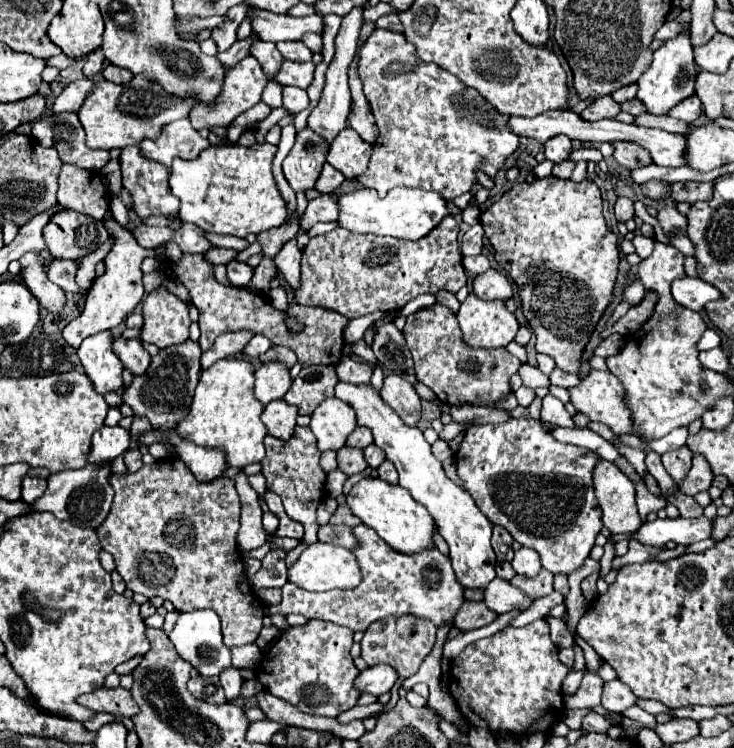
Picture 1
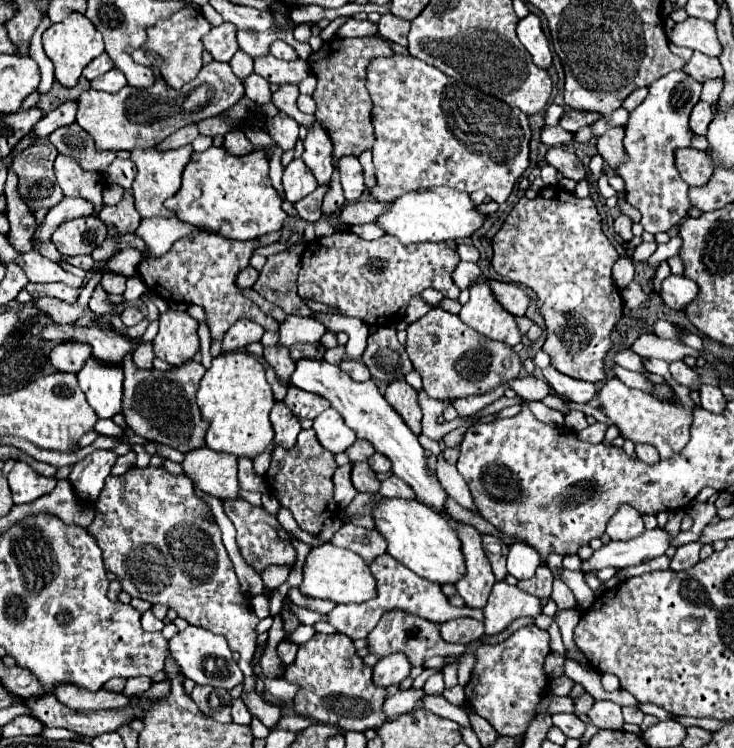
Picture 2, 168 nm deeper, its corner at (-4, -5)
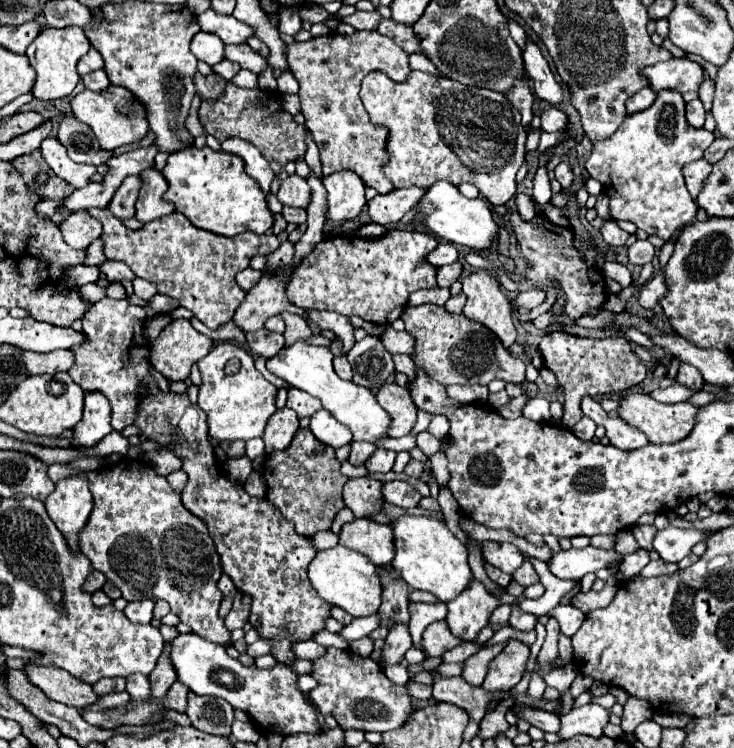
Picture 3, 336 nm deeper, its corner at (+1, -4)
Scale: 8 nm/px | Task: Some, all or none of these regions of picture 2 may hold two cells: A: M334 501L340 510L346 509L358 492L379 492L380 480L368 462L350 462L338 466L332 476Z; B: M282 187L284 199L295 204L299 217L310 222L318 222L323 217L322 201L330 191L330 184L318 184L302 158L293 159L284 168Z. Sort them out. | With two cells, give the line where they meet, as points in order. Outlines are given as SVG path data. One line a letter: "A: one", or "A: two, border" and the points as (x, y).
A: two, border (352, 464), (350, 480), (358, 491)
B: two, border (318, 184), (313, 190), (294, 203)

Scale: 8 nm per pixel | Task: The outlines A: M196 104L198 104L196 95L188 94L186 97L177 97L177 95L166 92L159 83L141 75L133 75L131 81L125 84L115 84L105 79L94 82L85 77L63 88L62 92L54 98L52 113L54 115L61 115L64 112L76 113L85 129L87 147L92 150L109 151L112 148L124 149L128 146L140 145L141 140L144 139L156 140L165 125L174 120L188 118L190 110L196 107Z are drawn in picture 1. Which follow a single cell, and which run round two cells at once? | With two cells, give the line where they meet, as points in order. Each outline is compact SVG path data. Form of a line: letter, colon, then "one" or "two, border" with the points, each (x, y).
A: two, border (94, 82), (84, 98), (76, 113)

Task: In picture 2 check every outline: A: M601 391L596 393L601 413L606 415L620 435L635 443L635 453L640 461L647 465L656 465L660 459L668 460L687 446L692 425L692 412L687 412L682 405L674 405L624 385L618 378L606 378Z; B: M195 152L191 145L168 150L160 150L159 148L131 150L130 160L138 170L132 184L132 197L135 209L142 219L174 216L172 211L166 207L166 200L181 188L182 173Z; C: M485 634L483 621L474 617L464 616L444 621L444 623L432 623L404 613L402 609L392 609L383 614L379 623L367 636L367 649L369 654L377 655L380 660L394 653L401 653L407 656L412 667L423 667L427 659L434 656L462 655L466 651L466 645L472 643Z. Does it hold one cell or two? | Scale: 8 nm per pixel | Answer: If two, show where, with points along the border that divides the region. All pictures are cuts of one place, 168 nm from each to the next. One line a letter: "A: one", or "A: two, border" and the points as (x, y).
A: two, border (635, 444), (650, 444), (660, 458)
B: one
C: two, border (440, 624), (439, 633), (445, 640), (455, 643), (461, 642), (465, 645)

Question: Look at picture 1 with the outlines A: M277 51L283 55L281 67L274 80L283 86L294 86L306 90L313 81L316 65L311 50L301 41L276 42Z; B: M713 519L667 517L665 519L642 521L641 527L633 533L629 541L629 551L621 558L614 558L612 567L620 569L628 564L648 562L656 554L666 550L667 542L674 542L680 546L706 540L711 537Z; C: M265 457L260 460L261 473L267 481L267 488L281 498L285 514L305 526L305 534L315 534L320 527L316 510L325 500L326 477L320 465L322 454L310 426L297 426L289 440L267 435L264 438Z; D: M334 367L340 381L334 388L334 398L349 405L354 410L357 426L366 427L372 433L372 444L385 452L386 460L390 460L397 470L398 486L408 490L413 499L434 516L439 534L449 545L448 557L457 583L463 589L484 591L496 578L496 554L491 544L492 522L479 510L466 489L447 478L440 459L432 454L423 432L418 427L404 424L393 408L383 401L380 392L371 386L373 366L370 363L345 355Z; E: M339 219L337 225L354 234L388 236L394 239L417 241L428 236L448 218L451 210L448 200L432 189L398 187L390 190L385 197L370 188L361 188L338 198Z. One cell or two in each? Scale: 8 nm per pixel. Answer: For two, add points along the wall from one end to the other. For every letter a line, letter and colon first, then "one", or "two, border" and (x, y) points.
A: two, border (283, 59), (297, 60), (311, 61)
B: two, border (633, 539), (651, 547), (664, 547)
C: one
D: two, border (340, 381), (354, 383), (368, 383)
E: one

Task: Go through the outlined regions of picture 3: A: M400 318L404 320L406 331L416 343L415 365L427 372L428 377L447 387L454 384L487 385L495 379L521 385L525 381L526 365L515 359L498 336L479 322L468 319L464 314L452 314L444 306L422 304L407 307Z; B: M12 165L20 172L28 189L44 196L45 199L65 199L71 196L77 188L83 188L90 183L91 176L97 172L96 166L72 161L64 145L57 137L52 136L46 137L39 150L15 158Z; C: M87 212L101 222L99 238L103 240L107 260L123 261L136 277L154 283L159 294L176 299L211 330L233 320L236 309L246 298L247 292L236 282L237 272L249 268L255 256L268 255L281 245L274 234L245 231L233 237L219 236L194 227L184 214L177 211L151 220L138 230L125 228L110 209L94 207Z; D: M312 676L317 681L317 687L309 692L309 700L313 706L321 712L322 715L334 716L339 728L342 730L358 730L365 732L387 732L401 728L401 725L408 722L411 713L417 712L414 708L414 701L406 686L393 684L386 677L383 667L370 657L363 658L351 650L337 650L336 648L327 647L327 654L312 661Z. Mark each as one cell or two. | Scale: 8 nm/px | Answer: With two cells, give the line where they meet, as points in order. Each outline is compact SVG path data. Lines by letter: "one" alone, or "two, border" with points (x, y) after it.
A: one
B: two, border (39, 149), (41, 156), (47, 164), (62, 179), (71, 183), (76, 188)
C: one
D: one

